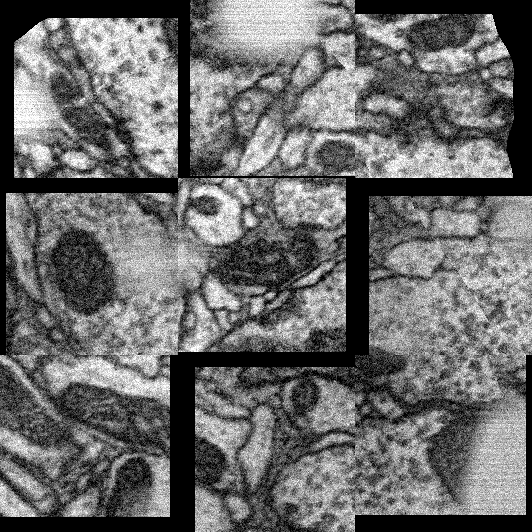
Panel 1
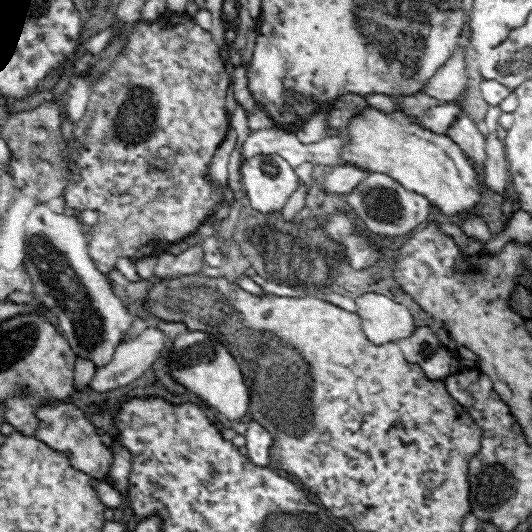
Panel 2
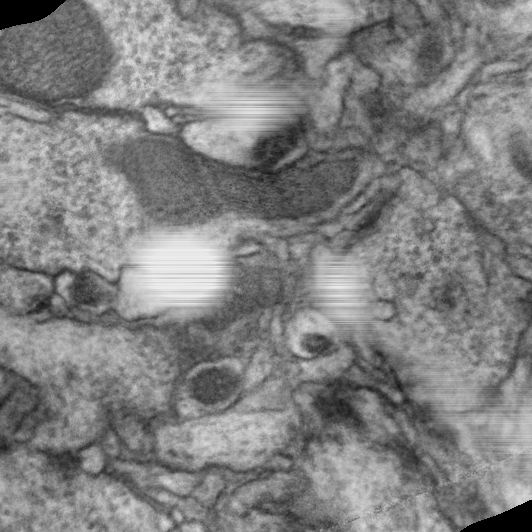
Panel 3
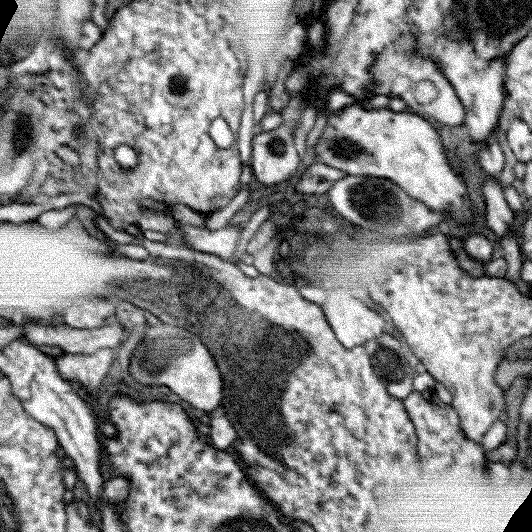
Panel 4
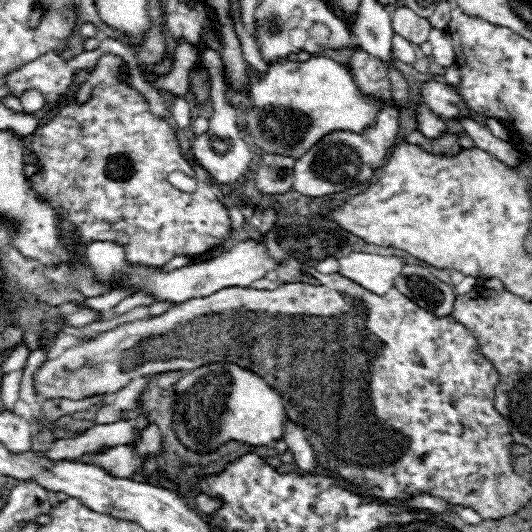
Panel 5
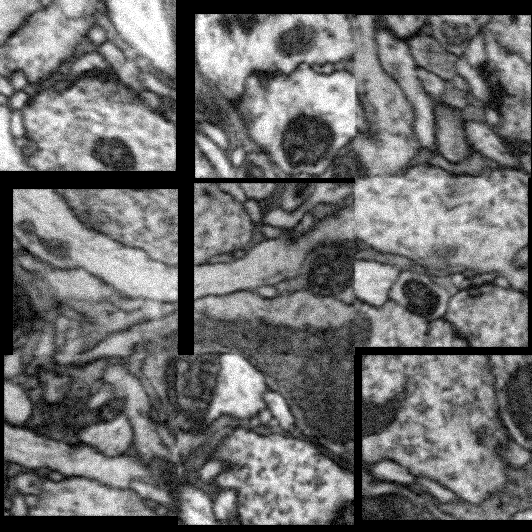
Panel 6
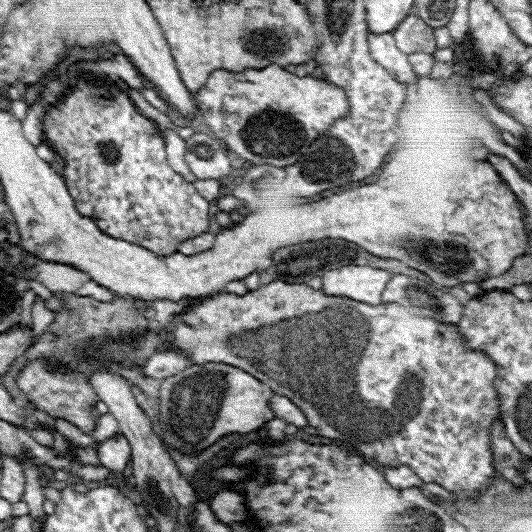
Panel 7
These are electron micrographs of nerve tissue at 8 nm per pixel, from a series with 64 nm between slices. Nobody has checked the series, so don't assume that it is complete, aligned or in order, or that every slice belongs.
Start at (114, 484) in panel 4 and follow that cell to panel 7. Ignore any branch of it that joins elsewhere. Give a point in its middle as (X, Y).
(229, 505)

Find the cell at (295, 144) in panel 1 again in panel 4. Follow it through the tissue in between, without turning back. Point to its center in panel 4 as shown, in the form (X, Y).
(319, 178)

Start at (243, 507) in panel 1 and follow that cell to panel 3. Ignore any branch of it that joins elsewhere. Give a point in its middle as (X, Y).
(364, 82)

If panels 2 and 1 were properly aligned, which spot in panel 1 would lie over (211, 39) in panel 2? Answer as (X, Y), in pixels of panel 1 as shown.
(94, 168)

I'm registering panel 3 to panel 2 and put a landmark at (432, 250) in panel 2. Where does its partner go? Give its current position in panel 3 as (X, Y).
(146, 382)

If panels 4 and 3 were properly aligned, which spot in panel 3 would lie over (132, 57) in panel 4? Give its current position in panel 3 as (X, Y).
(489, 286)

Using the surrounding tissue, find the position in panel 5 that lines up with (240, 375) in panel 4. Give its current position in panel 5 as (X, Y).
(321, 396)

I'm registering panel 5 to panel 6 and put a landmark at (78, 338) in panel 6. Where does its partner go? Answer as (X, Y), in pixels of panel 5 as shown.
(58, 338)

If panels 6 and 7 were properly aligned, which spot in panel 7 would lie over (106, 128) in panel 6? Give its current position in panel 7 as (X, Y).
(104, 129)

